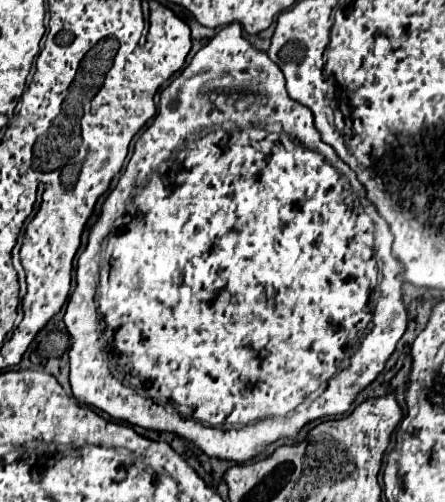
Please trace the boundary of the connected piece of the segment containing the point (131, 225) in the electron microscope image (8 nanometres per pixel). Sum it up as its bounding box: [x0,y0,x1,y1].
[64,24,408,464]

